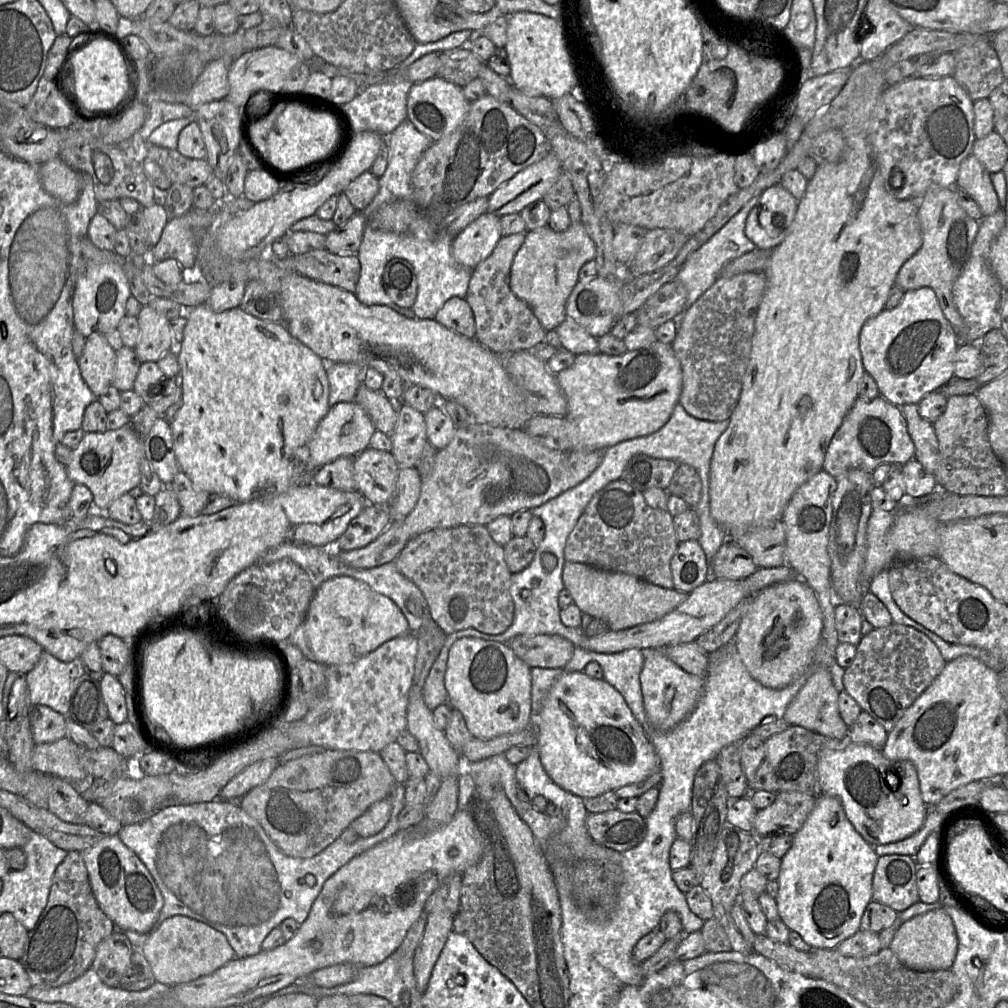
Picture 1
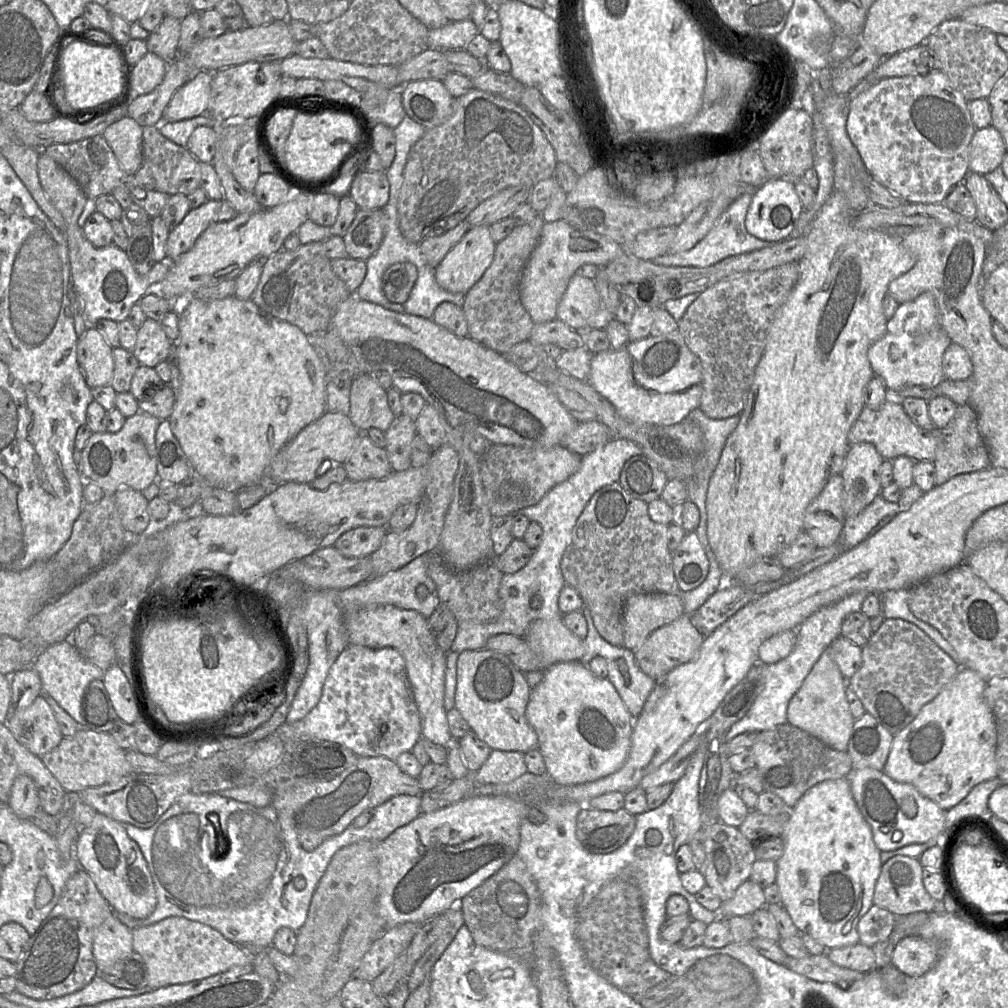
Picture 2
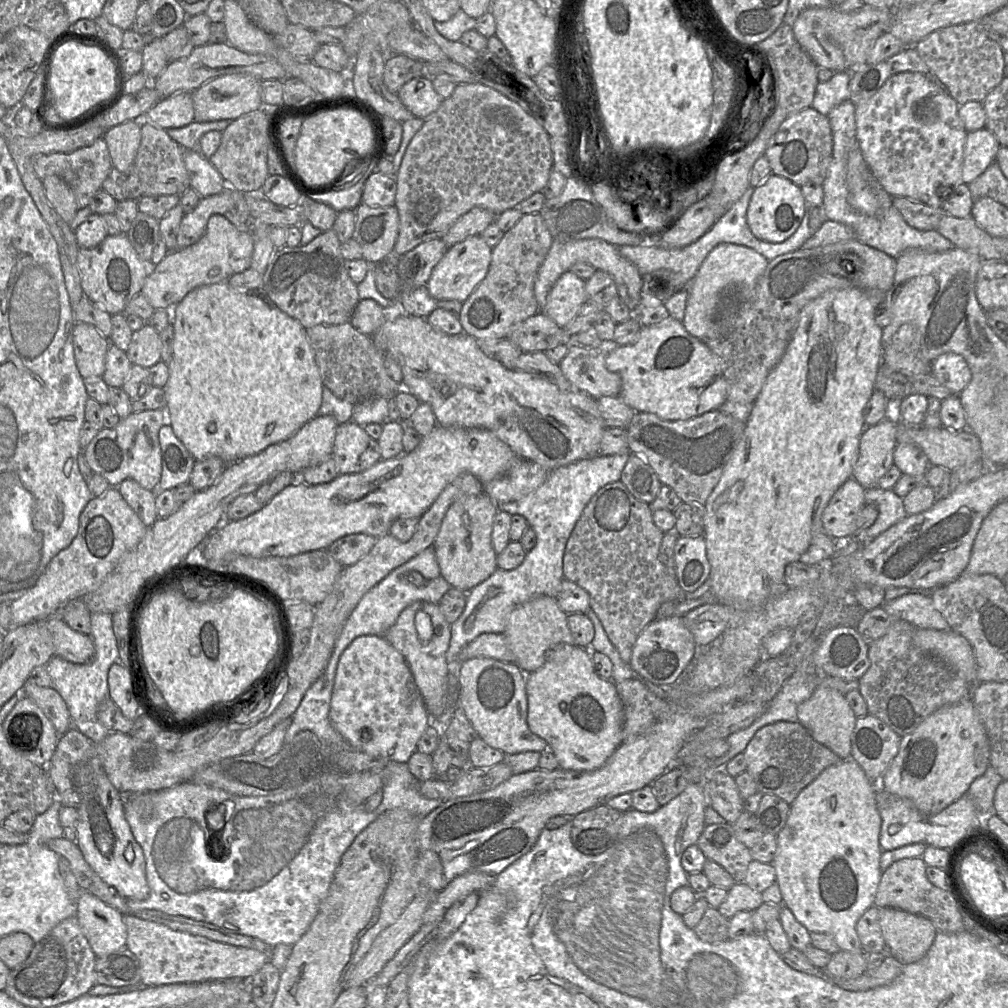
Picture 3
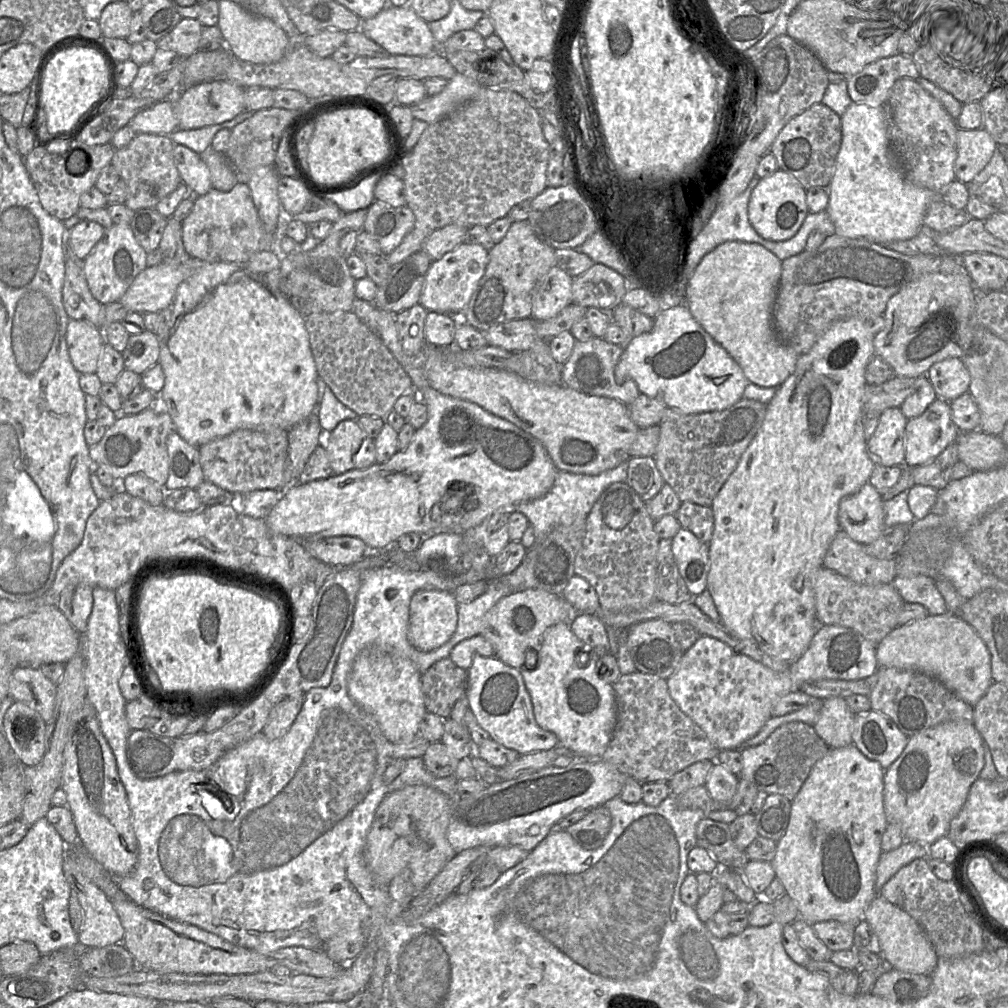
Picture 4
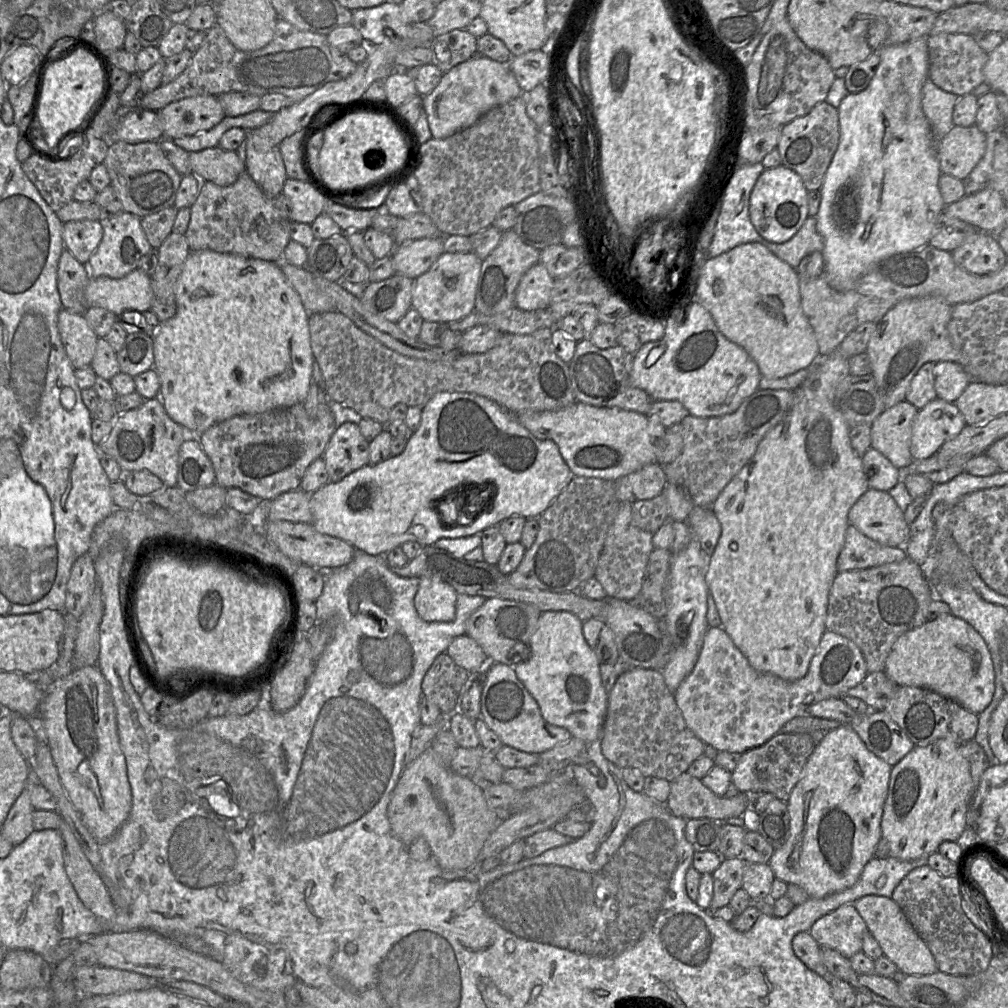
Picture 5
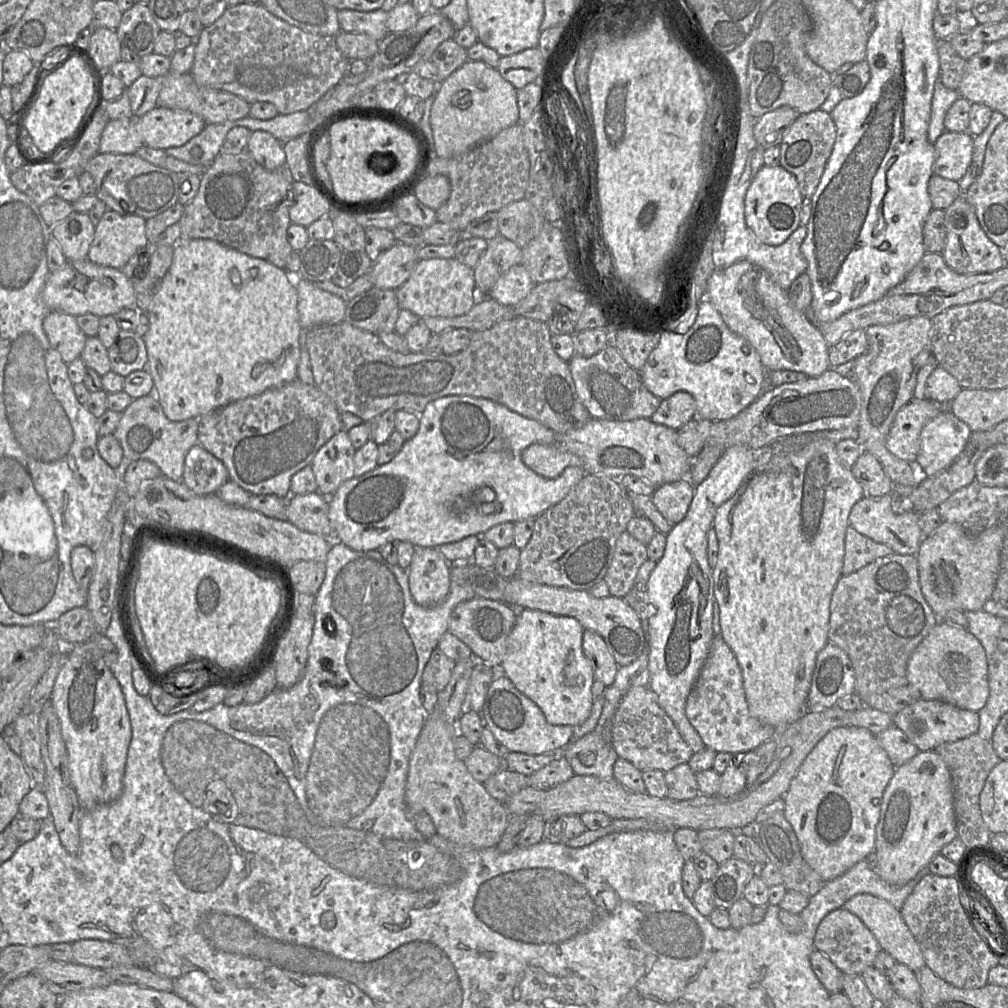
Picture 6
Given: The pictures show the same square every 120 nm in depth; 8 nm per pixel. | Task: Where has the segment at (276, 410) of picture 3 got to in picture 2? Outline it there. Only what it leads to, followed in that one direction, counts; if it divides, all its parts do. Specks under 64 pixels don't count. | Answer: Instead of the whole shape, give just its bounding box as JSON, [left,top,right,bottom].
[167,295,327,492]

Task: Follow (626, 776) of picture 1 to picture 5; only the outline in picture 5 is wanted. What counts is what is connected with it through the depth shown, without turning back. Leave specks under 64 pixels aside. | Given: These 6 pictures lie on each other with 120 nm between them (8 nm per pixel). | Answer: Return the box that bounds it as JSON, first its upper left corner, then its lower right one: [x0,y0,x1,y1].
[512,611,608,743]

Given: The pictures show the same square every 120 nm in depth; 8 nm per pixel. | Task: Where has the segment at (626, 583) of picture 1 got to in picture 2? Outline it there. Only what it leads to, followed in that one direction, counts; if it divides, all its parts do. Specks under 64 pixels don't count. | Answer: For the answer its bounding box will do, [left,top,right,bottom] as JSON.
[623,594,684,651]

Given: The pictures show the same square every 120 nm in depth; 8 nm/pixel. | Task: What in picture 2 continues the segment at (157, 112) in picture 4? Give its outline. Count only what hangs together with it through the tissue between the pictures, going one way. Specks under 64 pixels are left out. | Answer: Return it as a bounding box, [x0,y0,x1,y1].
[163,72,213,122]

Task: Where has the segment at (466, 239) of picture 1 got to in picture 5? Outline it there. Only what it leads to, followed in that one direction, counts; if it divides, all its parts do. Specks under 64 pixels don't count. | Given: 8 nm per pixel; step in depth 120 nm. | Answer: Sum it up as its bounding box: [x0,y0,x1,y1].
[411,251,482,323]

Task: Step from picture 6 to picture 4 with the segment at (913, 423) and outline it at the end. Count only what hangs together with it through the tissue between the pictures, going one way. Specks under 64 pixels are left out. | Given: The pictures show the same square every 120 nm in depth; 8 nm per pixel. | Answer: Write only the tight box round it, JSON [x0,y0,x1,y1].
[867,407,907,467]

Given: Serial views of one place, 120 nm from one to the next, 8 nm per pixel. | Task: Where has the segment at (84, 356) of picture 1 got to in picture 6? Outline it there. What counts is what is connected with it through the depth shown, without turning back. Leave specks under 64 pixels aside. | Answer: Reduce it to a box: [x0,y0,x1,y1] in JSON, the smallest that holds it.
[42,311,87,364]

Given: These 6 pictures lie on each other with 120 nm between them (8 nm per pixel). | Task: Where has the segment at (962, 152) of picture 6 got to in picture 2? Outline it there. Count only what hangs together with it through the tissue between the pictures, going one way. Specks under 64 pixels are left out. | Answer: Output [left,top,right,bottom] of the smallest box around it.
[969,125,1006,175]

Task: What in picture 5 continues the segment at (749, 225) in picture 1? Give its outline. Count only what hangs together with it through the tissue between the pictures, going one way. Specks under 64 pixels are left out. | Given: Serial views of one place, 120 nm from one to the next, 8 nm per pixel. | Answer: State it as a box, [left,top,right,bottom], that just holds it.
[749,165,807,243]

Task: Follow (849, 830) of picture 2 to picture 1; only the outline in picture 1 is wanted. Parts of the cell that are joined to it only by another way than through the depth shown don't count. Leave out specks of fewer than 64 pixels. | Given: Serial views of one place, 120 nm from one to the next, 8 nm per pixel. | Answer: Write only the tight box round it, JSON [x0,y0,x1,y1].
[775,795,879,949]

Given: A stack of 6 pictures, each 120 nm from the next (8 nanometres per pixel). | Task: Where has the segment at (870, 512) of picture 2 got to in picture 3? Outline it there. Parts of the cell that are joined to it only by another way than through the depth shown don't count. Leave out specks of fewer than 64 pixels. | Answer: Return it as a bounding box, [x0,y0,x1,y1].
[851,487,908,542]

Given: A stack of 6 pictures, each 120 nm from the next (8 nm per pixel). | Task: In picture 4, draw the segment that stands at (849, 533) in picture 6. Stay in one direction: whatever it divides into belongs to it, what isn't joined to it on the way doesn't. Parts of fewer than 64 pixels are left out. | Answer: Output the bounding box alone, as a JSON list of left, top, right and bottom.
[823,530,897,585]

